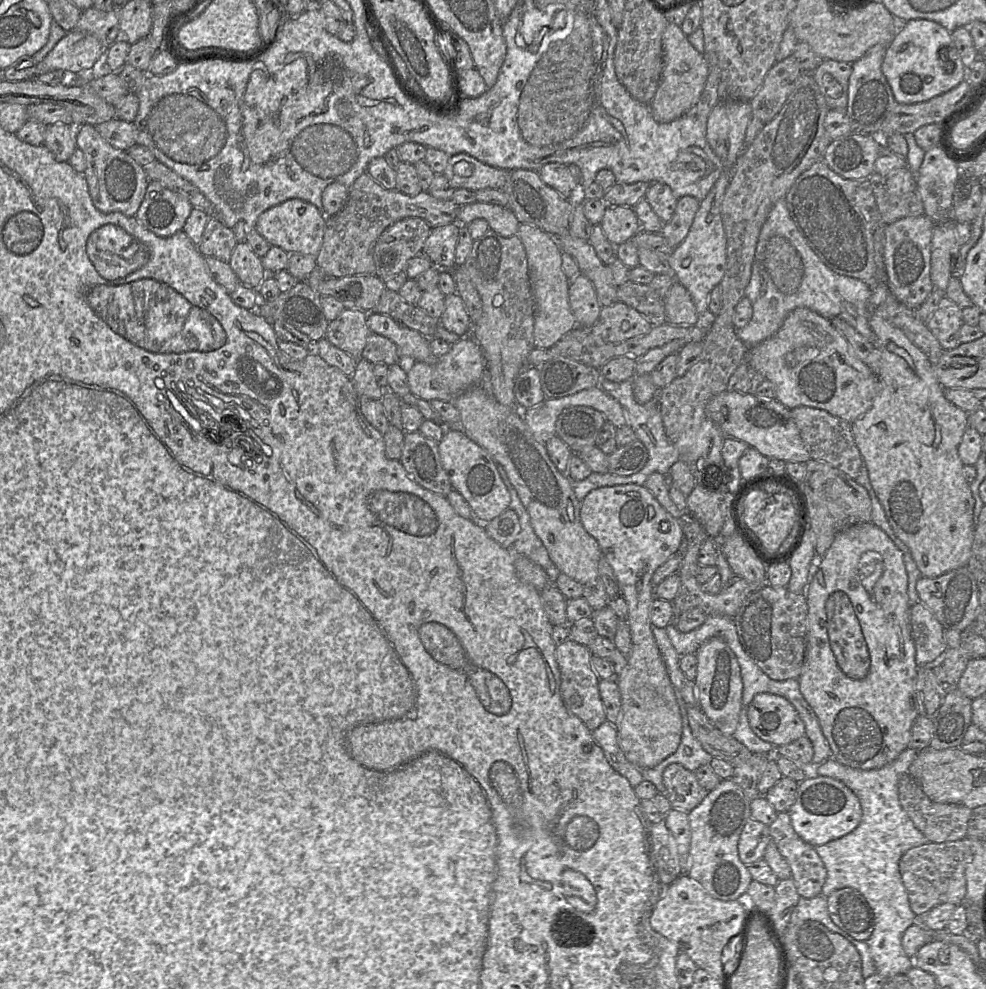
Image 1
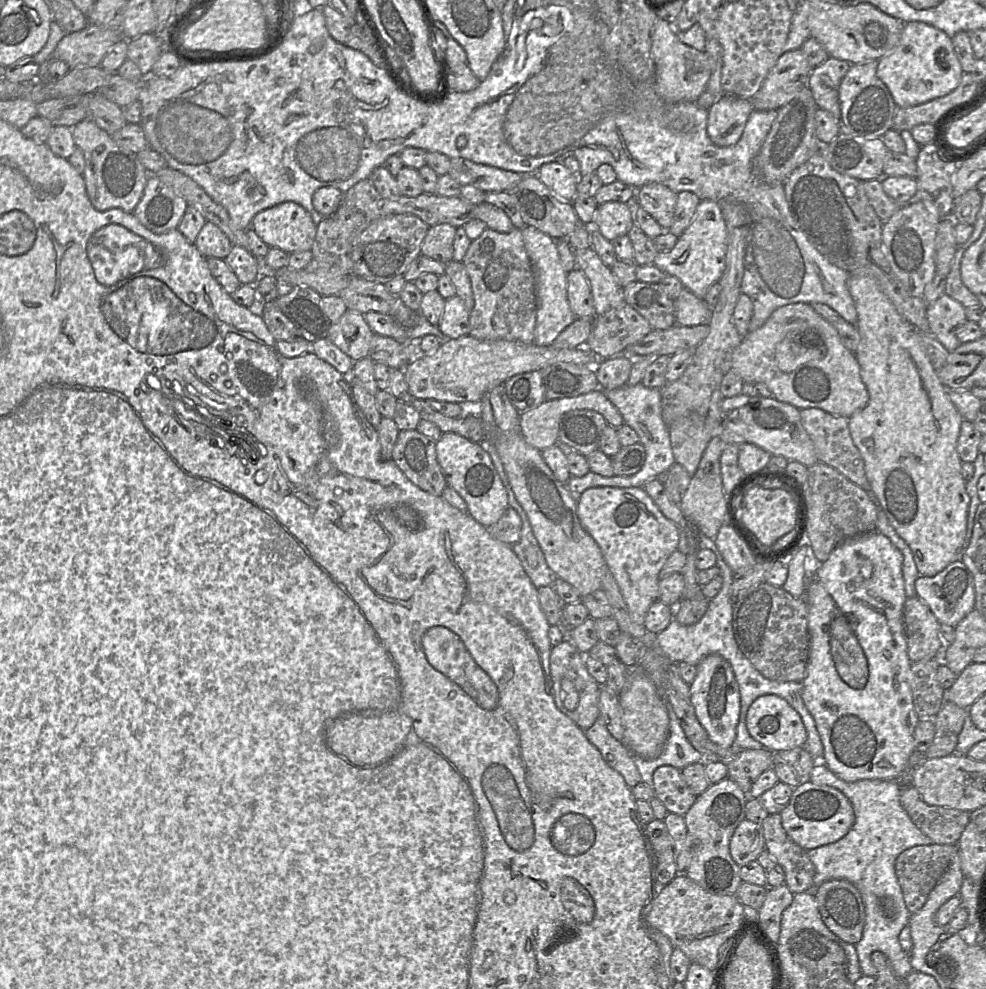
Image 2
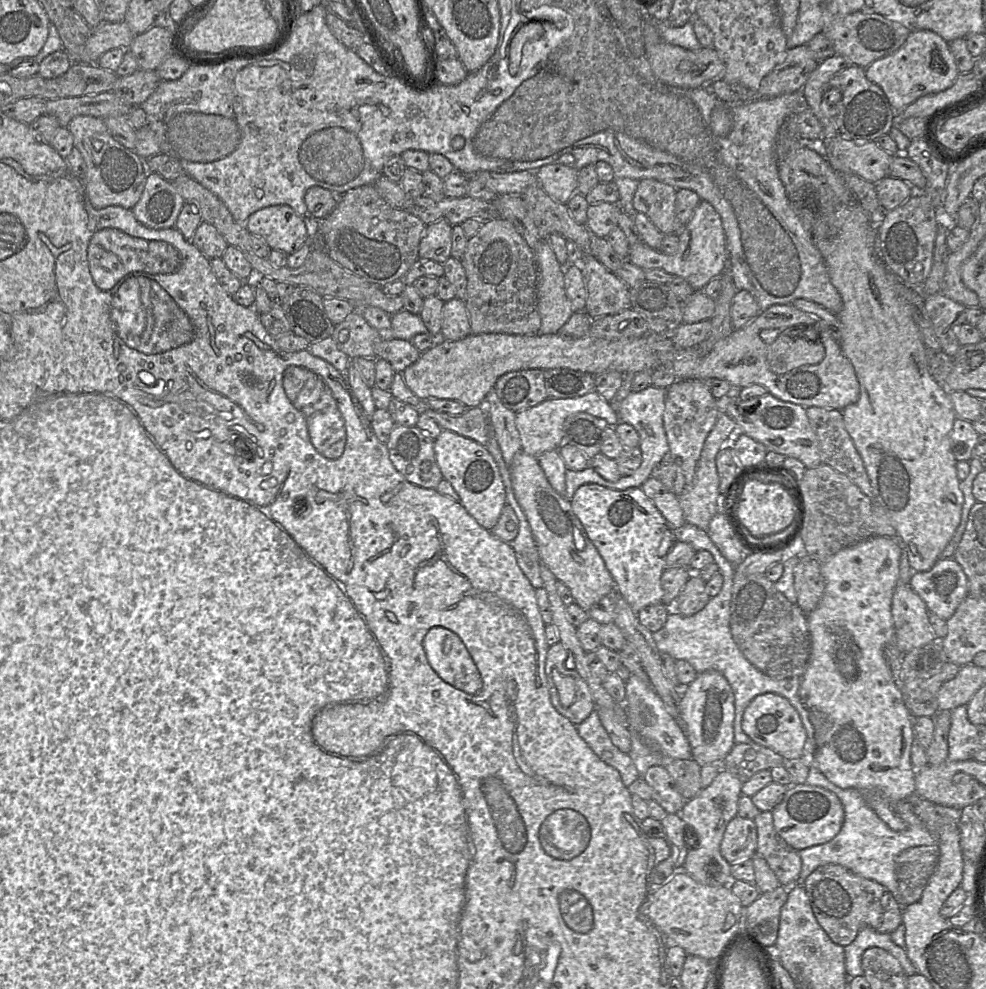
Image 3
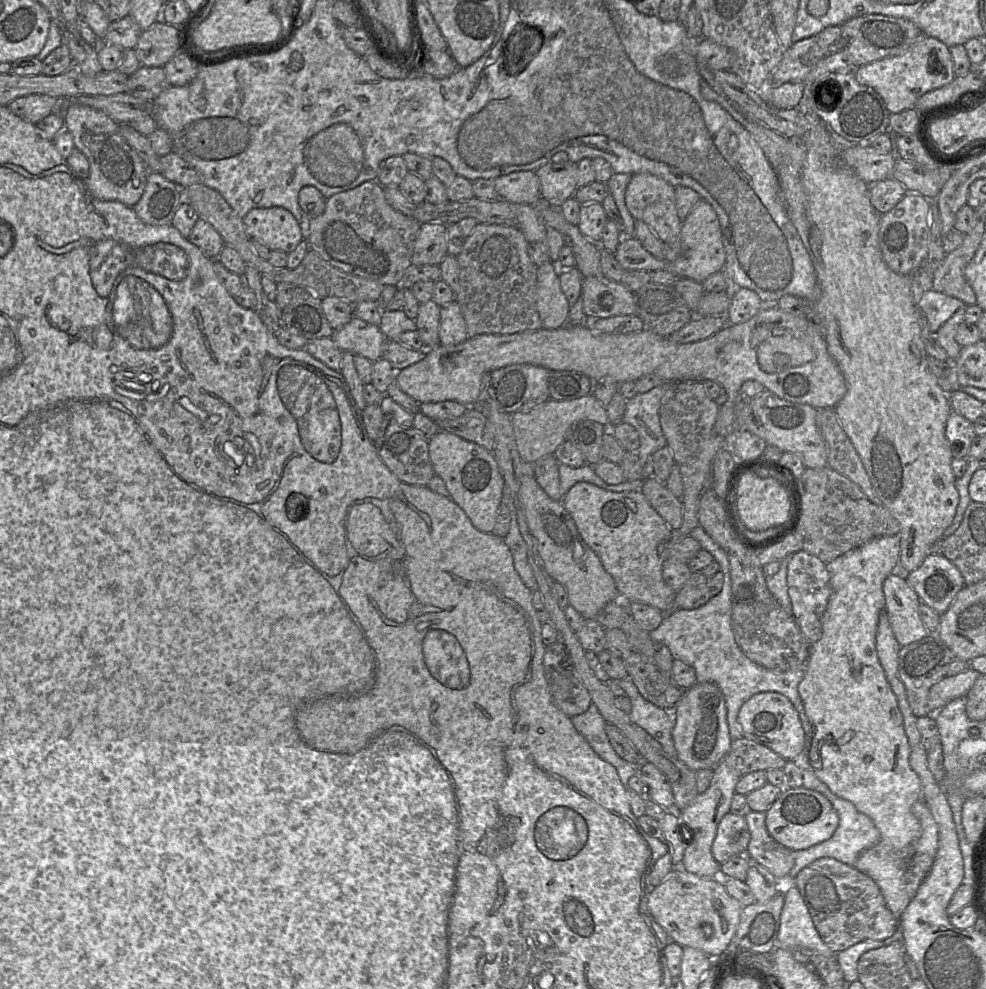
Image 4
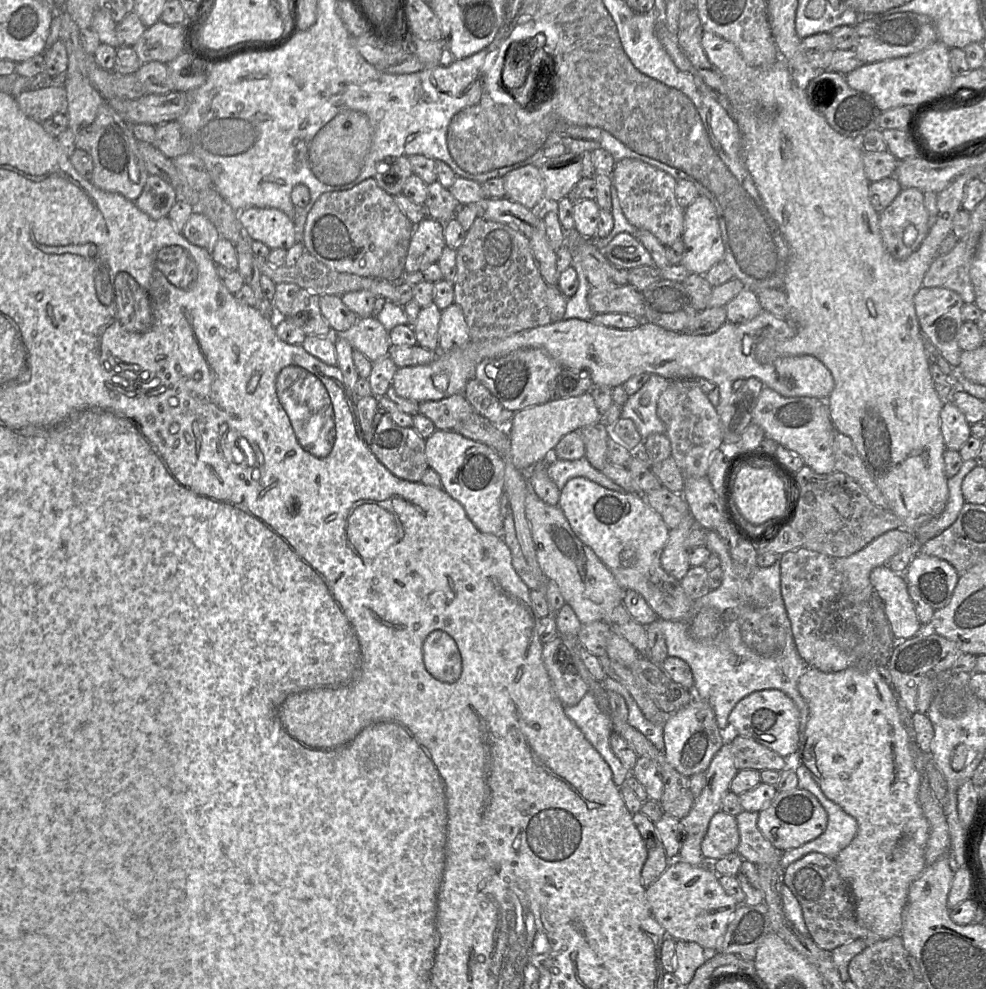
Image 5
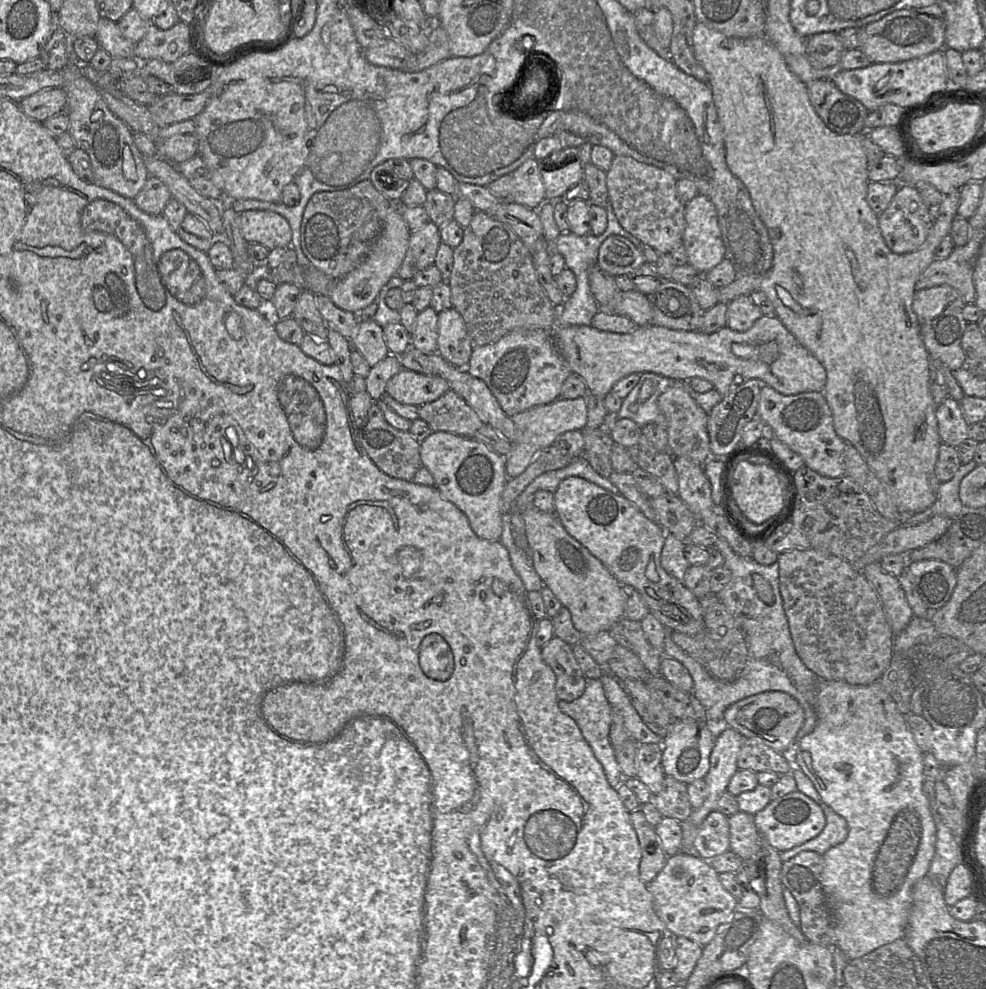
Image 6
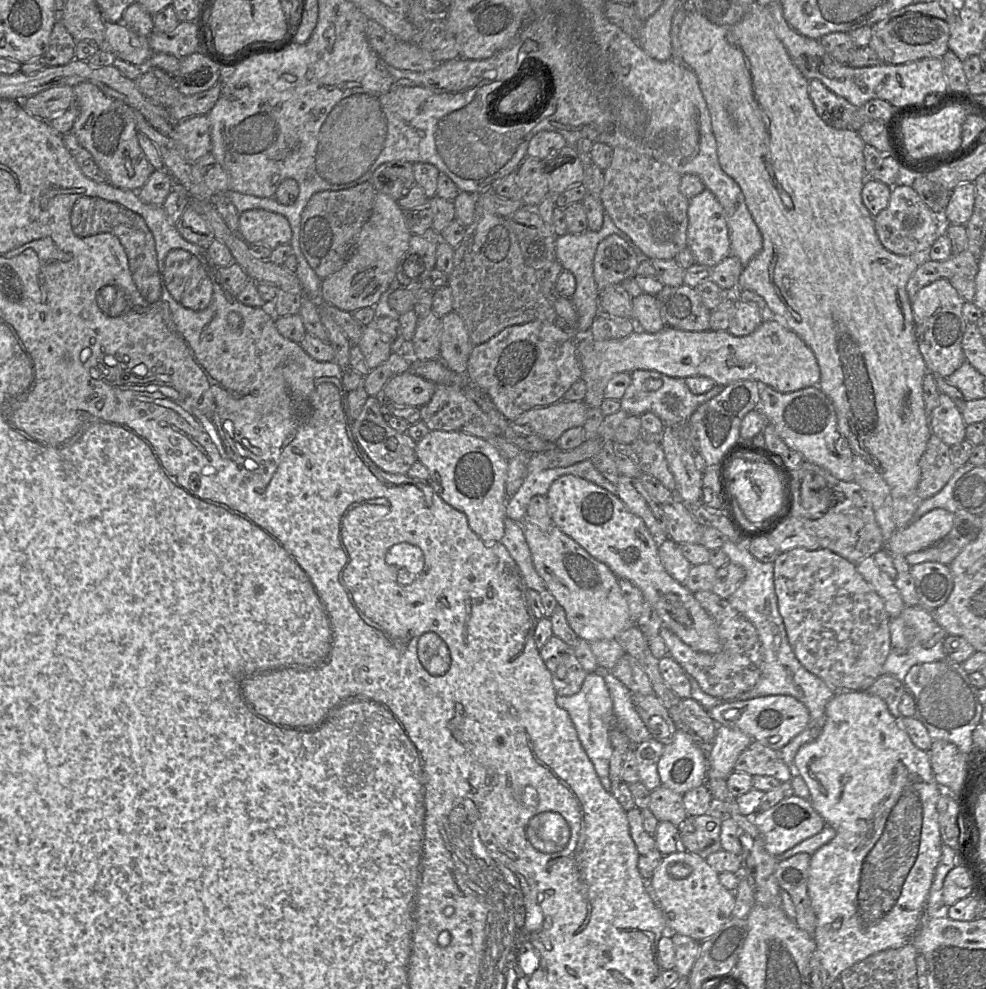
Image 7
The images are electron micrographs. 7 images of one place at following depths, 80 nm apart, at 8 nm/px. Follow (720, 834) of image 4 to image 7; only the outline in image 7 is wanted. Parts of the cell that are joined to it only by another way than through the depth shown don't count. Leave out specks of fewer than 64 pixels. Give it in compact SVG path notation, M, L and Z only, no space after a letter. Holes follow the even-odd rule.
M711 815L687 816L680 829L680 847L706 859L722 849L720 831L722 820Z

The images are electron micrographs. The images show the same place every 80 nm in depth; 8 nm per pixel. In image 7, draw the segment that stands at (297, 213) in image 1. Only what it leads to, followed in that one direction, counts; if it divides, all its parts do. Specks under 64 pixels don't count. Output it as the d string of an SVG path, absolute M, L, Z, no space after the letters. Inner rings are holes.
M250 209L240 213L238 234L248 244L263 245L271 250L290 244L292 238L287 218L265 209Z

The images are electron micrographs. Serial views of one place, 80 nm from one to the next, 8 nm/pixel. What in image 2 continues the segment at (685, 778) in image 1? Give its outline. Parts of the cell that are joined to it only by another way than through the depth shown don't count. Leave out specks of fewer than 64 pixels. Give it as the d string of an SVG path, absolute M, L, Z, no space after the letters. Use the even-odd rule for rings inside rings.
M670 765L658 767L653 773L652 787L655 797L668 812L684 816L696 796L686 784L681 770Z

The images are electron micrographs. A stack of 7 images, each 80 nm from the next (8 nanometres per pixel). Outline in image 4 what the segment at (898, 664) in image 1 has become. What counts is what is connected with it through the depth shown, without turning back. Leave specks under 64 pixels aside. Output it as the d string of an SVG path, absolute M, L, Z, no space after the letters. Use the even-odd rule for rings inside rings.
M899 535L880 536L826 564L827 571L830 575L831 595L822 617L822 635L817 642L810 646L810 654L805 666L804 678L798 685L798 692L813 731L813 738L809 752L805 754L804 758L796 760L800 763L800 765L802 765L802 763L806 763L814 772L816 777L821 782L823 782L833 794L852 802L859 812L865 814L874 822L875 826L880 832L880 840L874 847L863 851L859 855L853 867L875 881L883 895L886 906L891 911L893 916L898 920L911 900L911 897L906 892L906 870L910 859L914 855L914 842L921 834L921 824L919 820L913 815L911 807L915 801L917 801L919 798L922 798L919 777L910 766L910 750L908 738L904 730L903 716L899 709L897 698L892 691L887 681L885 672L880 664L876 650L876 634L879 617L881 612L885 609L883 583L885 579L890 574L892 574L895 569L898 568L899 556Z

